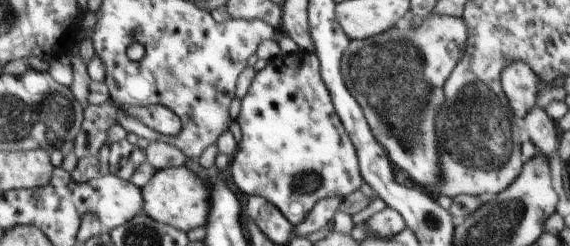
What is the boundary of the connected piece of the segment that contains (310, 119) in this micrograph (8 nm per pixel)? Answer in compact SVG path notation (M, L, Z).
M298 51L293 54L284 54L276 56L270 60L264 69L257 71L252 83L250 84L248 93L241 99L241 110L237 117L237 122L241 127L242 139L238 144L237 150L232 157L230 169L232 169L232 181L236 183L236 187L244 193L244 195L260 196L273 203L294 227L300 223L308 214L309 211L321 199L338 196L339 198L350 195L353 191L359 190L362 185L363 177L359 168L359 159L356 148L342 123L340 117L336 113L334 104L332 103L330 92L324 83L321 76L321 65L319 57L312 51Z

